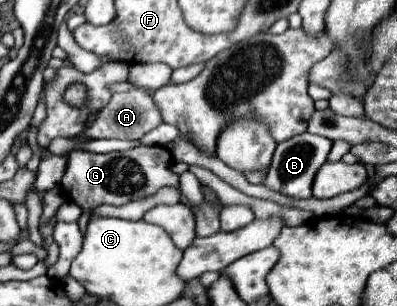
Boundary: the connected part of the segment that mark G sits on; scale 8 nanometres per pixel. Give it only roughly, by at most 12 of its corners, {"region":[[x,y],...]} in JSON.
{"region":[[71,151],[61,193],[83,209],[179,185],[171,151]]}

